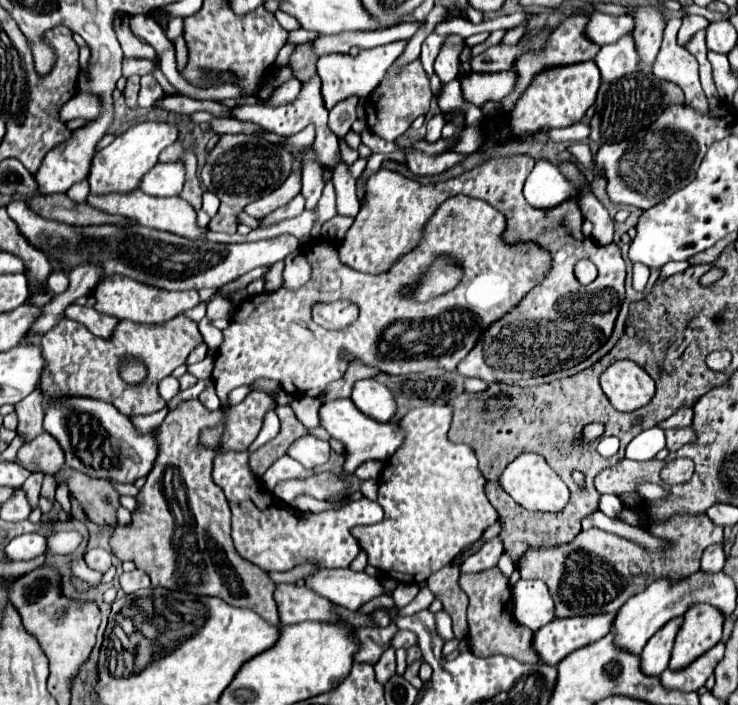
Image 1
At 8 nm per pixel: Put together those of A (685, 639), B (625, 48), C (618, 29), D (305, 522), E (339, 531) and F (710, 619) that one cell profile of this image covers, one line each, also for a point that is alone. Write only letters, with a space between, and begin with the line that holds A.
A F
B
C
D E

